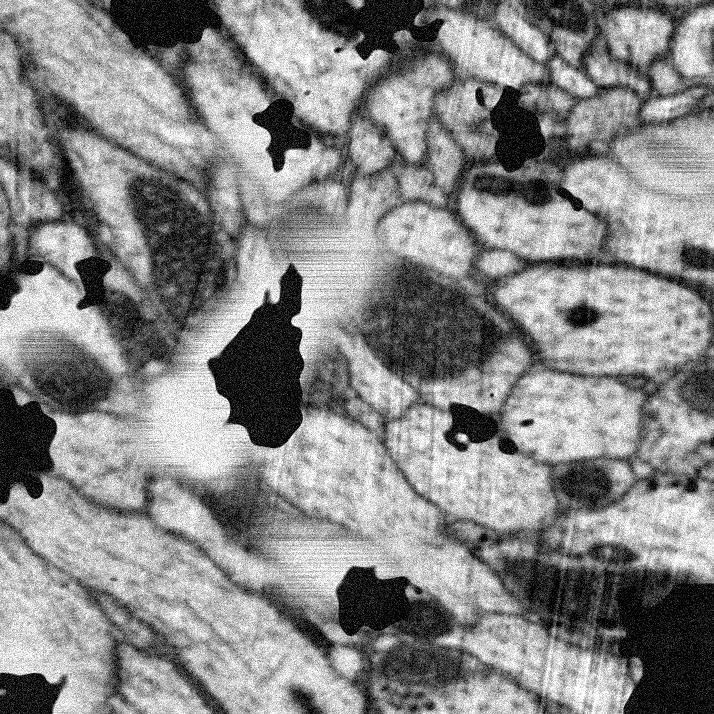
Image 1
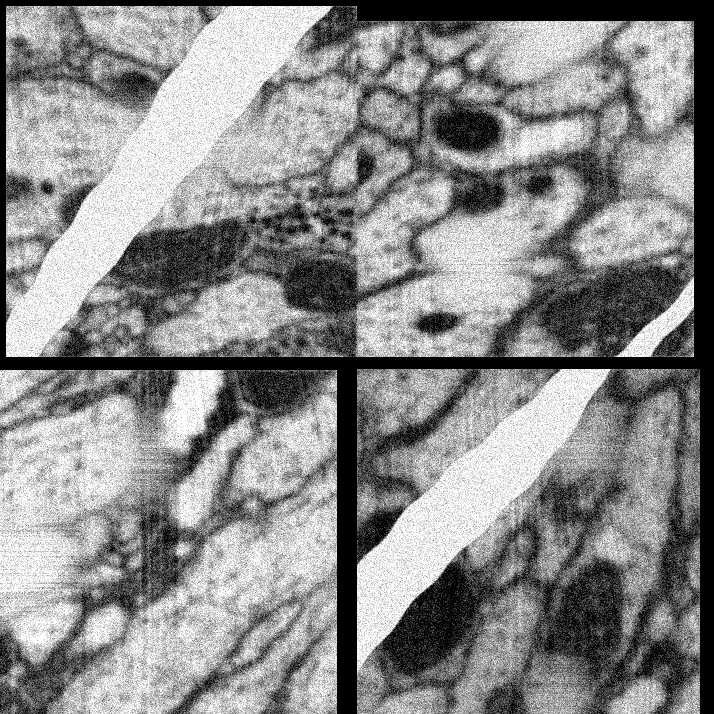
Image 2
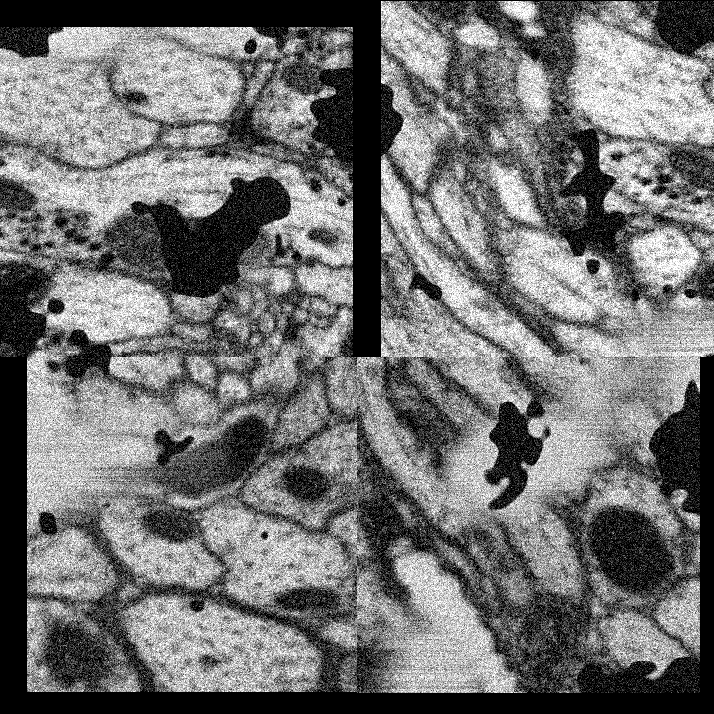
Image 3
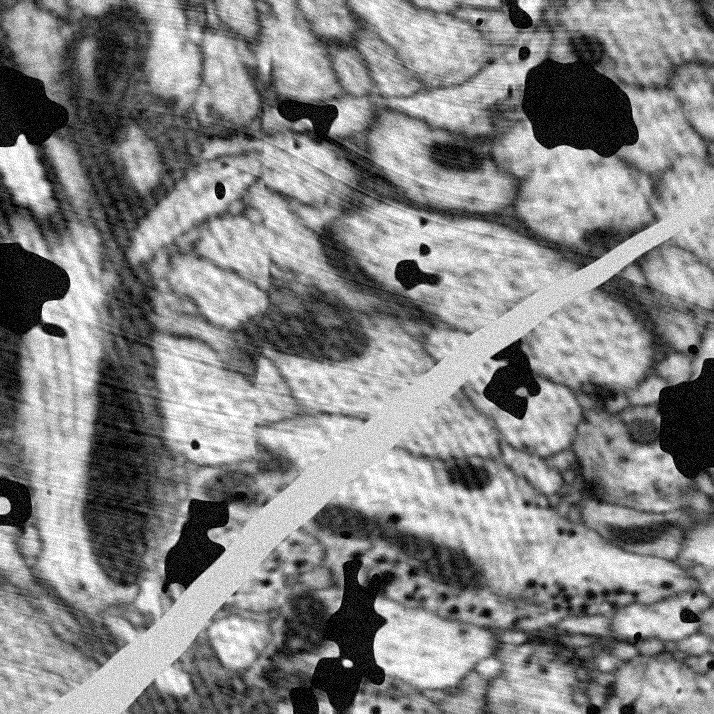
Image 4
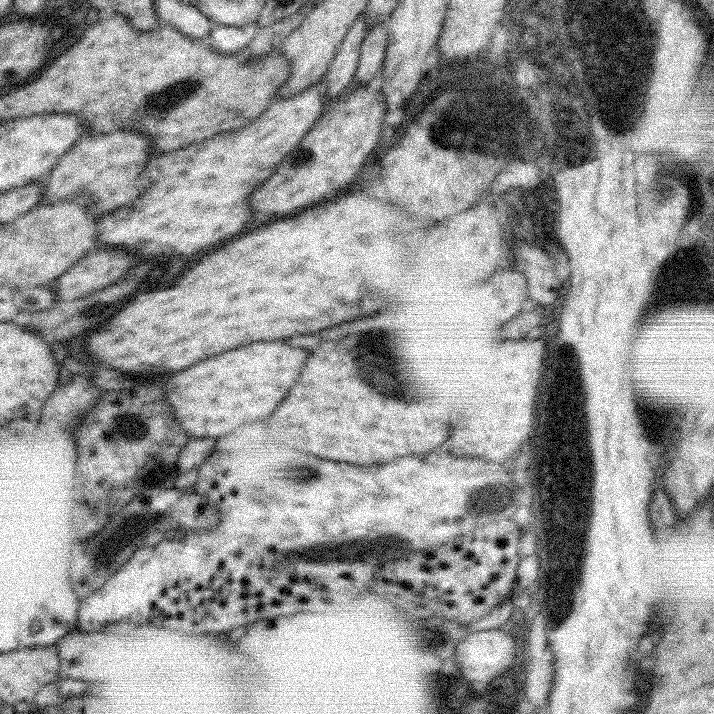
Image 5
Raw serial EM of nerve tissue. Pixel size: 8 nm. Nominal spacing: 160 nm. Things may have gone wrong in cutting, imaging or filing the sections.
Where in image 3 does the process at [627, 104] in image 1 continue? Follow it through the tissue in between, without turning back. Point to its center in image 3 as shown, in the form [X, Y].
[308, 410]

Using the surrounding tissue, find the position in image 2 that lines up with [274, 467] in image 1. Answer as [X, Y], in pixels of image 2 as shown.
[83, 489]

